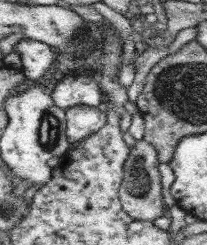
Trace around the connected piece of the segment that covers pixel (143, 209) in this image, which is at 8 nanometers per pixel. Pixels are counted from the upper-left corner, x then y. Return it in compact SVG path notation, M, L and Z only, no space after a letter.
M141 139L132 147L130 156L125 163L125 179L120 190L120 197L125 211L135 219L154 221L168 213L160 164L160 152L152 143Z

